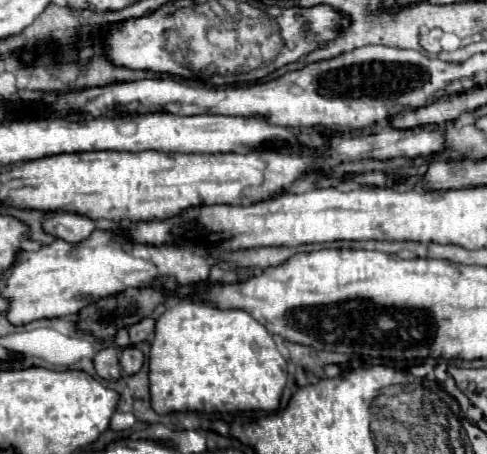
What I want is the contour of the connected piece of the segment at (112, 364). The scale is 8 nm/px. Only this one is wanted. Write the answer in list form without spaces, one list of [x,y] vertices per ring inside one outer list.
[[[102,347],[94,355],[94,367],[96,367],[96,373],[106,381],[116,381],[122,377],[120,363],[118,363],[118,351],[114,347]]]

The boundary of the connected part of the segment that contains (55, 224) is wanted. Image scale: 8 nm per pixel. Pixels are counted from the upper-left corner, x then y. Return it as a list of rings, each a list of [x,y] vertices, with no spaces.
[[[54,213],[42,219],[42,229],[58,239],[78,243],[94,231],[94,221],[76,213]]]

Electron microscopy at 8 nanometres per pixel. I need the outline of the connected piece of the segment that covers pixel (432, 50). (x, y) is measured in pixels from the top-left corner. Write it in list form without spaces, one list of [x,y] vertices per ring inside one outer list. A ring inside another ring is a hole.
[[[430,29],[428,35],[420,37],[420,45],[422,45],[430,55],[438,55],[438,53],[442,51],[440,39],[442,39],[442,31],[440,31],[440,29]]]

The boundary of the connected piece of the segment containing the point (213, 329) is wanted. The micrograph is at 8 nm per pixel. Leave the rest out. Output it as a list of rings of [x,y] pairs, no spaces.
[[[180,301],[158,317],[150,347],[150,405],[158,415],[172,411],[276,411],[280,407],[286,377],[286,361],[276,349],[272,335],[246,311],[220,311],[204,303]]]

